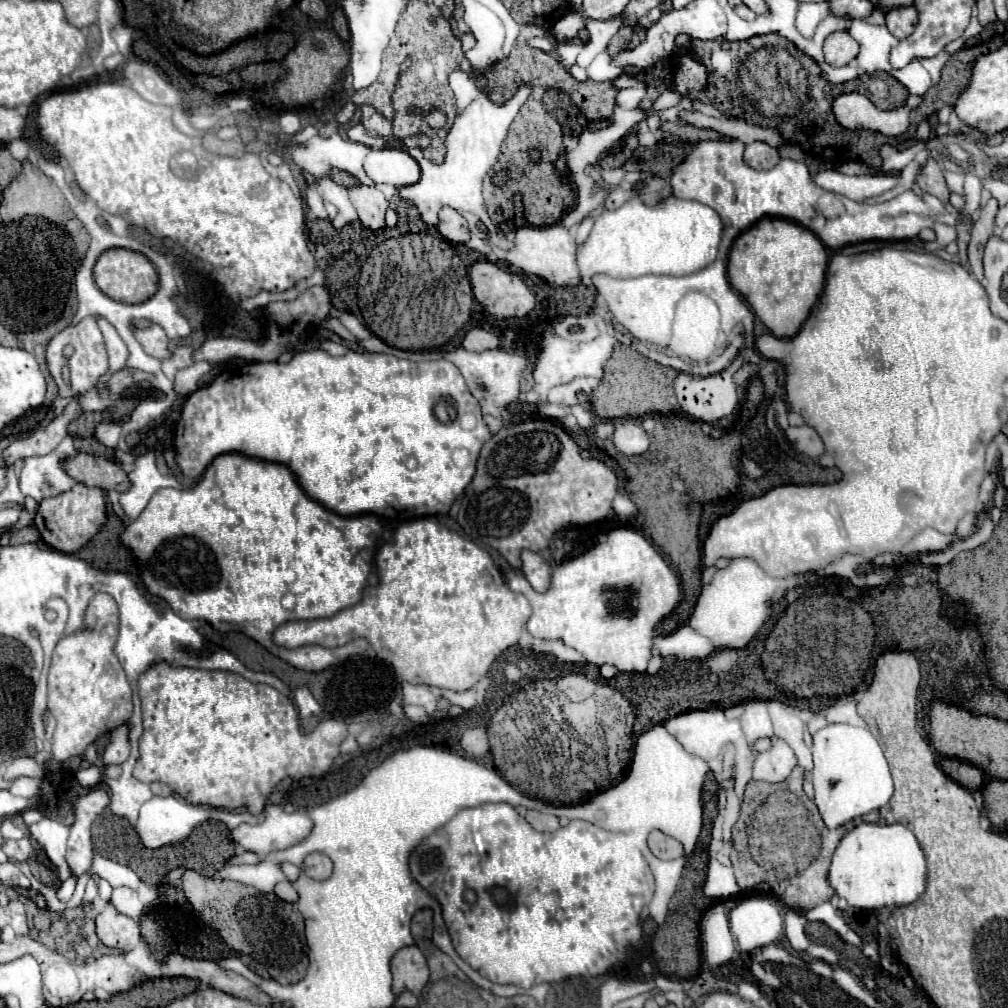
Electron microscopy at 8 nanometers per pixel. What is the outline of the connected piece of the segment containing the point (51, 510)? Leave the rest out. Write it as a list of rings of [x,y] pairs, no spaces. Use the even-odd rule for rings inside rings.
[[[76,483],[68,492],[43,499],[37,509],[34,525],[40,531],[42,539],[62,553],[78,553],[106,523],[106,498],[99,488],[89,488]],[[82,509],[82,515],[80,515]]]

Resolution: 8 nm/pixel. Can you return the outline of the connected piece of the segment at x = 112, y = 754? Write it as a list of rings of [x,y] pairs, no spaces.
[[[124,723],[112,731],[112,741],[104,749],[104,755],[102,755],[104,765],[120,765],[128,759],[128,755],[130,755],[130,737],[128,737],[130,729],[132,729],[130,723]]]

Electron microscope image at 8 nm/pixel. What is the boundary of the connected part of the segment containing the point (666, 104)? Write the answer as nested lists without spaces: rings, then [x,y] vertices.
[[[668,87],[653,103],[651,111],[660,111],[680,105],[680,94]]]

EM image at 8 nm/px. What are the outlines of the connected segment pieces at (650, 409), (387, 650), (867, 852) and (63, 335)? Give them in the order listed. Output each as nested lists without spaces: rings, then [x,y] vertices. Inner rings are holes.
[[[616,343],[612,357],[604,365],[604,377],[592,393],[594,411],[602,419],[640,417],[644,413],[676,413],[680,411],[680,405],[674,395],[676,375],[678,375],[676,369],[646,359],[630,345]]]
[[[436,516],[402,522],[394,533],[394,539],[380,547],[376,569],[380,581],[376,587],[366,587],[364,599],[358,605],[348,607],[330,619],[284,623],[274,631],[274,643],[288,649],[302,645],[322,645],[332,649],[346,645],[356,637],[364,637],[378,657],[394,667],[398,679],[440,689],[466,691],[488,673],[500,653],[518,643],[520,633],[532,615],[528,599],[506,587],[504,577],[490,555],[470,539],[450,531]]]
[[[860,823],[848,831],[836,847],[830,863],[828,881],[856,909],[900,907],[916,901],[926,887],[926,859],[914,833],[900,825]]]
[[[86,317],[76,327],[66,327],[48,343],[48,369],[54,375],[60,397],[72,397],[76,393],[84,393],[94,387],[98,377],[104,375],[108,369],[108,355],[96,319]],[[66,365],[68,365],[68,379],[66,379]]]

